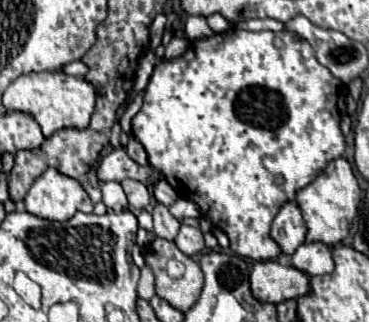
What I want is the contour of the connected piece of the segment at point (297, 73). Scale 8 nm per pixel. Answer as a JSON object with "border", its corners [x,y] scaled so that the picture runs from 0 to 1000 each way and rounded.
{"border":[[[623,87],[623,93],[612,93],[602,106],[580,106],[569,118],[520,124],[509,137],[509,155],[499,174],[472,180],[472,186],[434,186],[434,199],[423,199],[423,211],[407,236],[407,255],[396,267],[390,329],[358,366],[358,410],[363,410],[363,429],[390,453],[407,516],[423,522],[434,540],[444,540],[444,553],[477,590],[477,602],[488,615],[509,615],[509,621],[531,627],[547,671],[618,727],[623,770],[645,795],[683,801],[688,814],[743,807],[743,801],[753,801],[759,770],[732,739],[732,702],[737,702],[737,683],[753,665],[759,640],[797,621],[797,609],[813,584],[824,584],[846,559],[856,559],[856,547],[900,497],[911,497],[932,478],[938,447],[932,447],[932,422],[921,410],[921,360],[938,335],[938,292],[943,292],[938,261],[921,255],[911,236],[900,236],[900,224],[862,193],[840,137],[829,137],[824,124],[802,124],[786,99],[775,99],[775,93],[764,93],[764,99],[726,99],[726,93],[721,99],[672,99],[672,93]]]}

